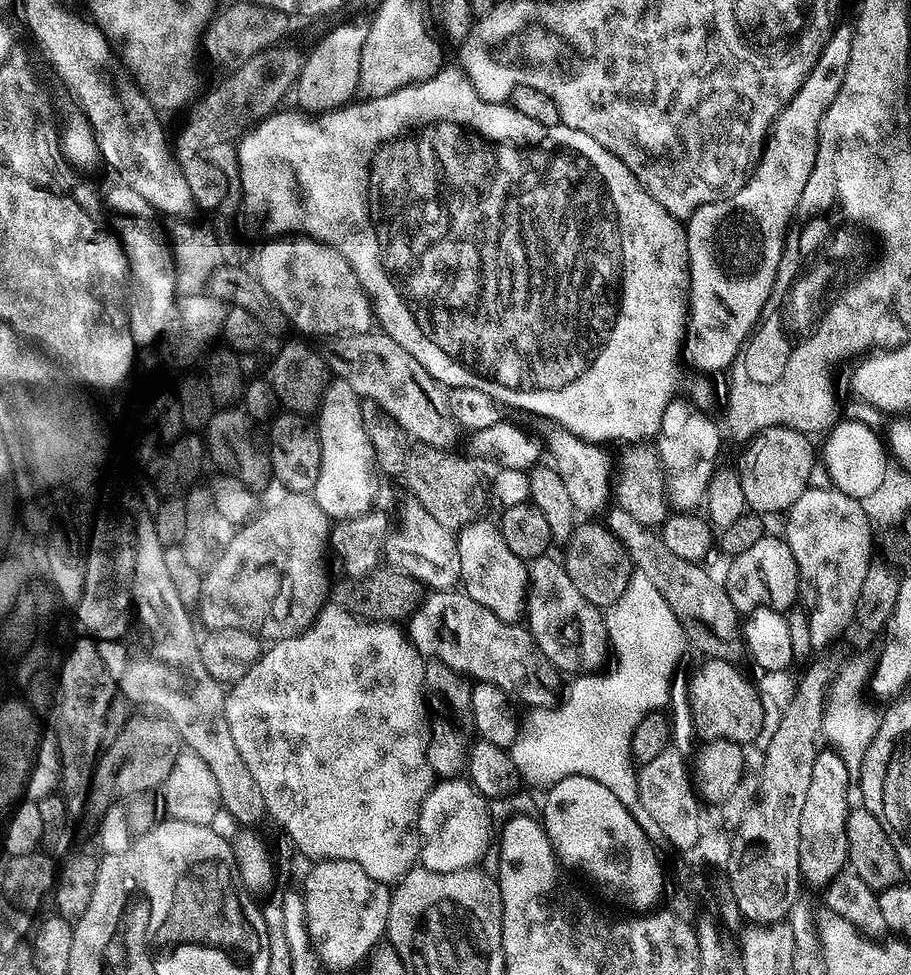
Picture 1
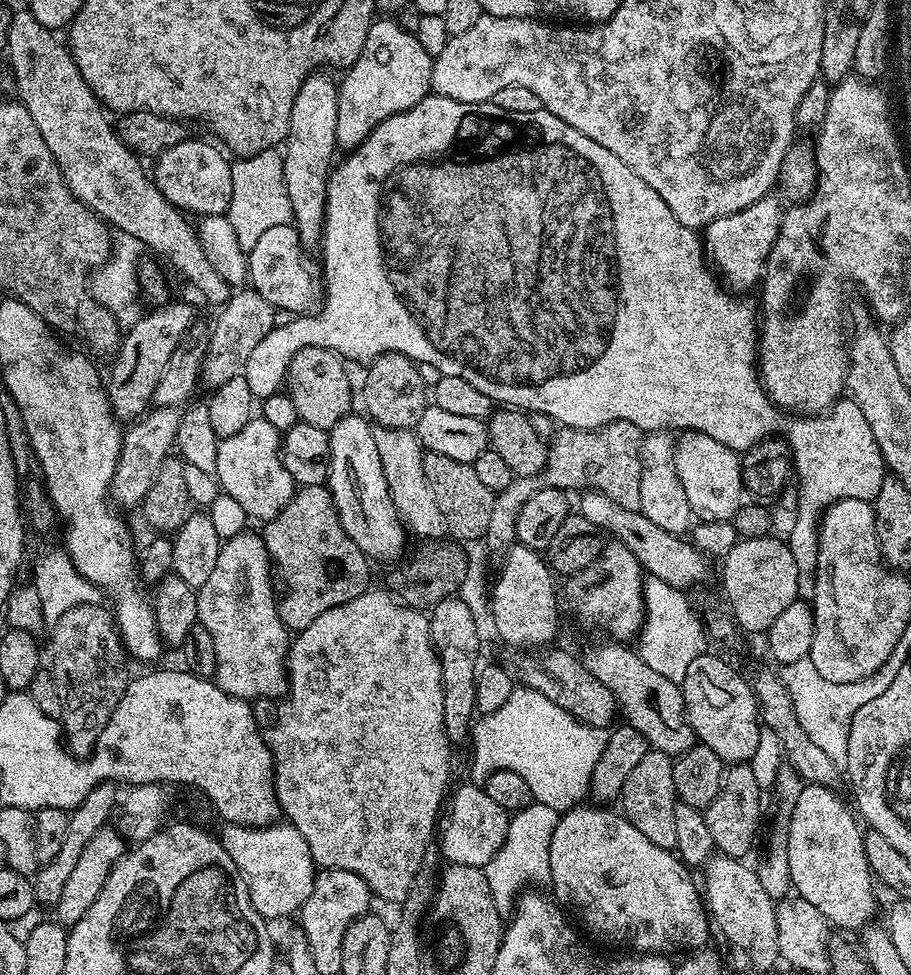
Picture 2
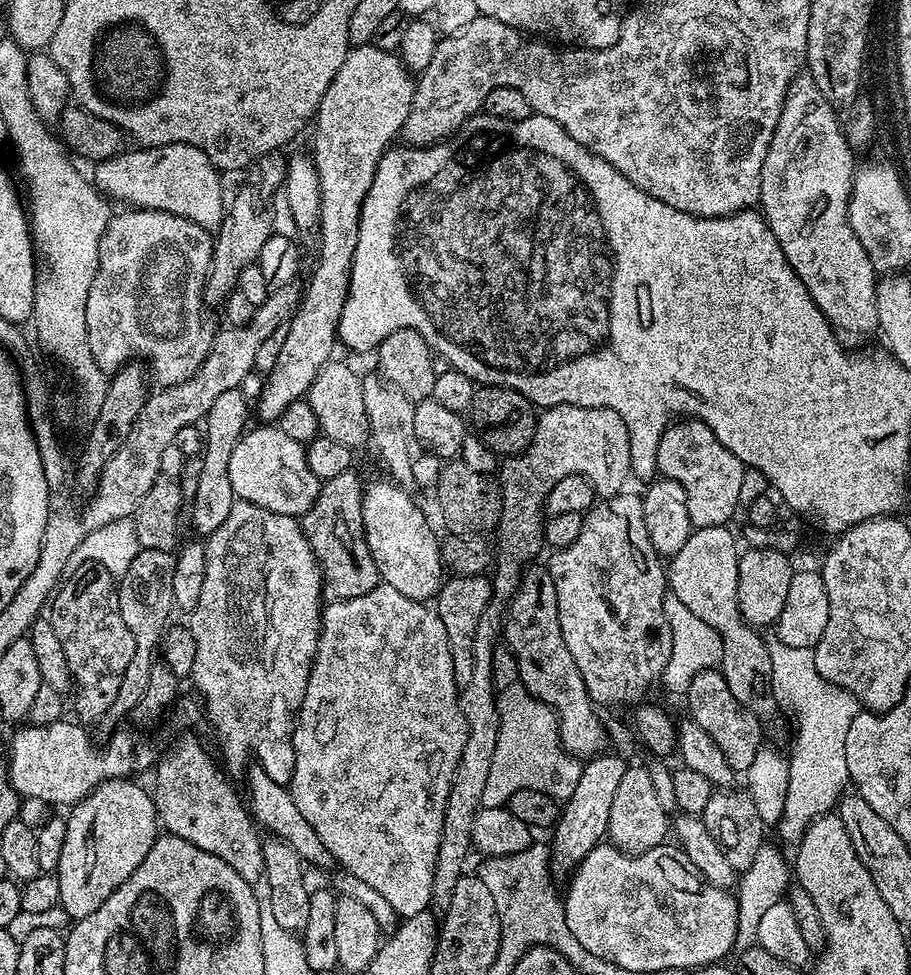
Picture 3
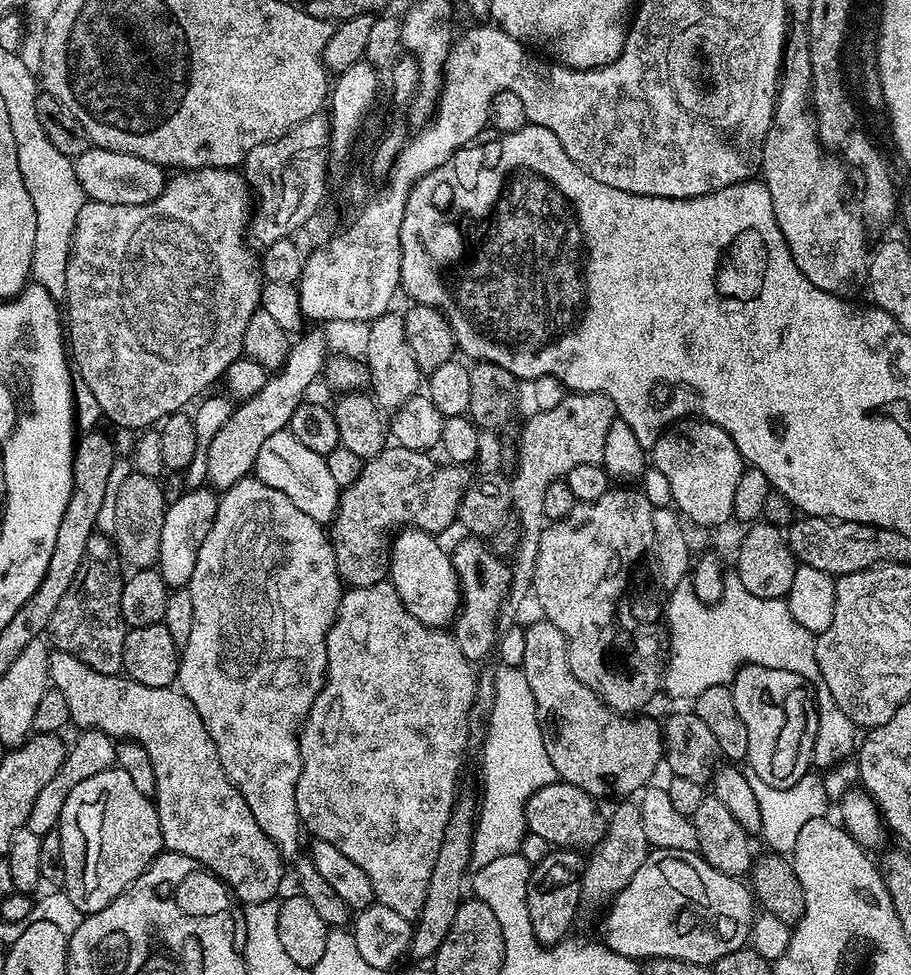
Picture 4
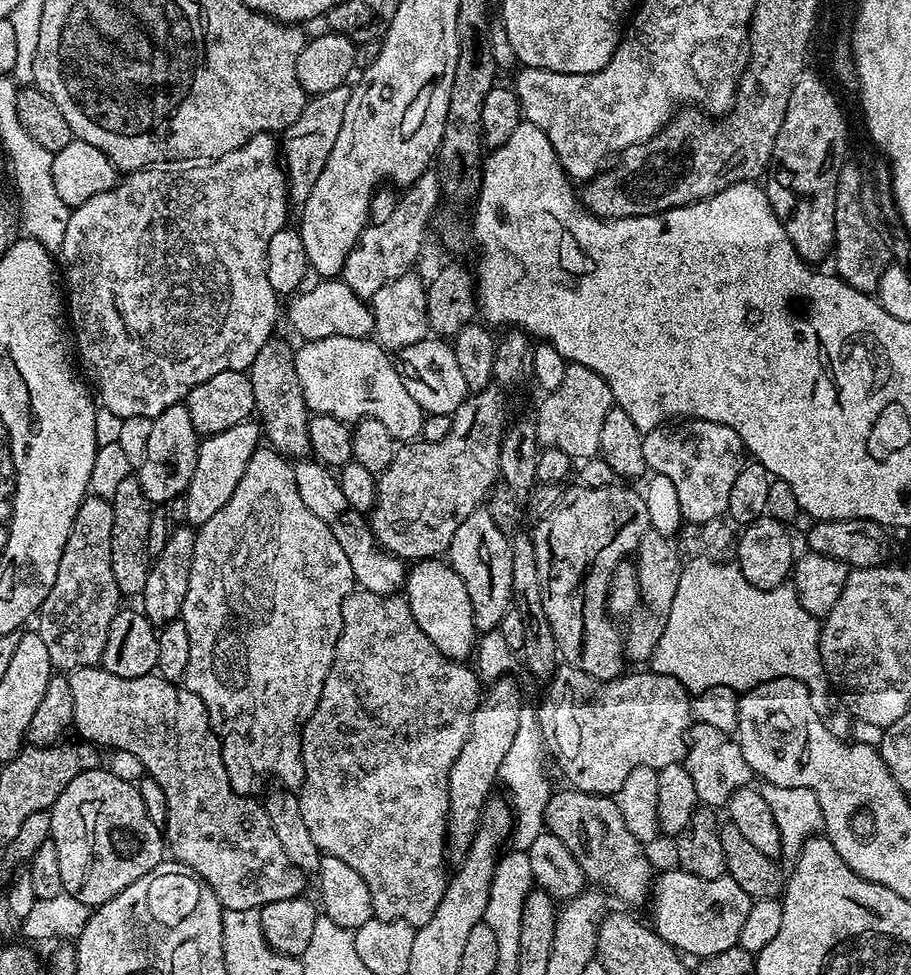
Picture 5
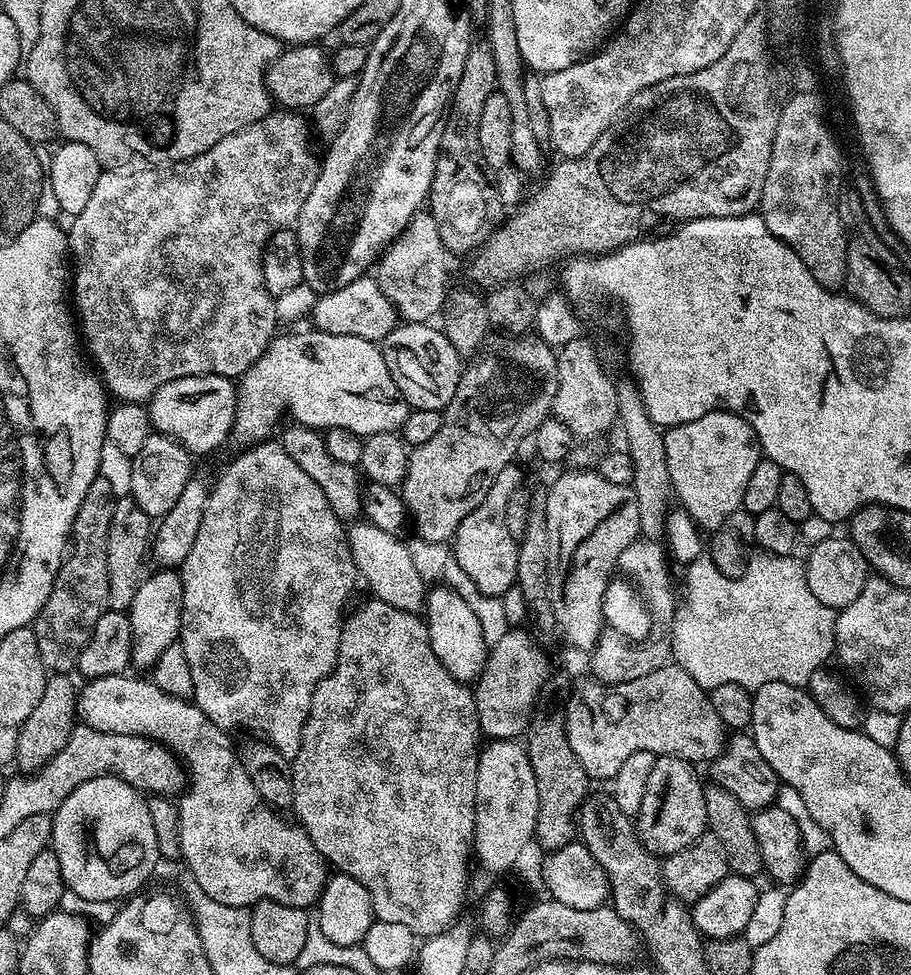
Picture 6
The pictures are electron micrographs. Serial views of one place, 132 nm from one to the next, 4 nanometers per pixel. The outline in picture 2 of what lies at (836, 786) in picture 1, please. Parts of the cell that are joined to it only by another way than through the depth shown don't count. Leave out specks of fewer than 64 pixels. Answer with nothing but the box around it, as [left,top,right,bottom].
[786,784,876,930]

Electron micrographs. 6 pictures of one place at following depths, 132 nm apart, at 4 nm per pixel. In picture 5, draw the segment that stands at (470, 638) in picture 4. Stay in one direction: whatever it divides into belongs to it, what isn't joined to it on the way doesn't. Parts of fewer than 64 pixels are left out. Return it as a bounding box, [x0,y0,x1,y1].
[446,506,514,630]

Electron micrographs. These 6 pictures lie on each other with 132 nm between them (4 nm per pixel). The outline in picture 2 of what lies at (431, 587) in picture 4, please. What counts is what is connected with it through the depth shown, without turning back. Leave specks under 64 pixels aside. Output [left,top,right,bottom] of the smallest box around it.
[326,415,406,562]

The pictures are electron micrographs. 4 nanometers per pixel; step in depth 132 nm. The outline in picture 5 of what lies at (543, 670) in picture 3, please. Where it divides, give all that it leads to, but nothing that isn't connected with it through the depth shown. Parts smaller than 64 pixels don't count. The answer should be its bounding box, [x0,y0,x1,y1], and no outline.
[544,666,694,796]

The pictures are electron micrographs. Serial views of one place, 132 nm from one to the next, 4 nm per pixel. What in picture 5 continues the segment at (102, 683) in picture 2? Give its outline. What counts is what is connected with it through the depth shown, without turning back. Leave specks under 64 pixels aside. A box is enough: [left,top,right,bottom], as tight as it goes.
[38,495,122,674]

